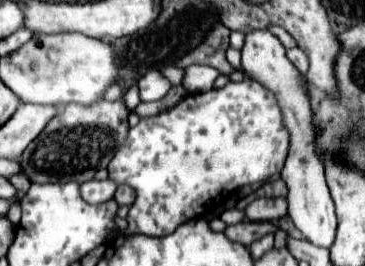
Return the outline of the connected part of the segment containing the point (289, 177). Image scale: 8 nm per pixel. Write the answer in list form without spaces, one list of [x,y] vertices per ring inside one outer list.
[[[259,29],[259,31],[251,31],[245,35],[245,43],[241,49],[241,63],[243,63],[243,71],[247,73],[247,77],[273,89],[283,109],[285,125],[289,129],[289,155],[281,171],[281,177],[285,179],[289,187],[289,195],[287,195],[289,213],[287,215],[293,219],[295,227],[305,235],[309,243],[331,249],[335,241],[337,219],[335,219],[333,199],[325,183],[323,165],[321,161],[317,161],[317,153],[315,153],[315,145],[311,137],[313,125],[311,125],[309,97],[305,93],[305,77],[295,69],[295,65],[291,65],[291,61],[285,57],[285,47],[269,29]]]

